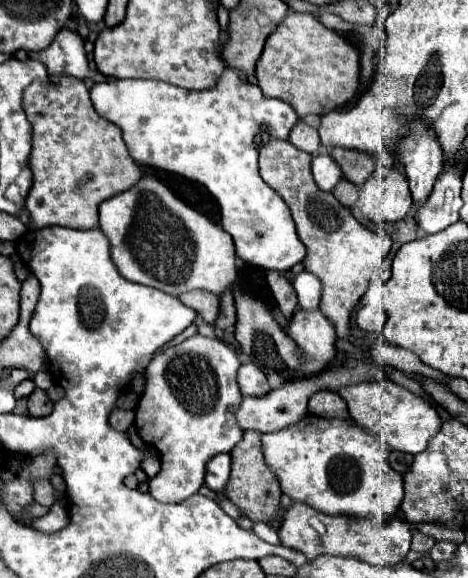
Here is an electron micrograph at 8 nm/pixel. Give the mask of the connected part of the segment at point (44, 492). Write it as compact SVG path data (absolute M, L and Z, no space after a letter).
M48 480L34 482L34 500L42 506L52 506L56 502L56 490Z

